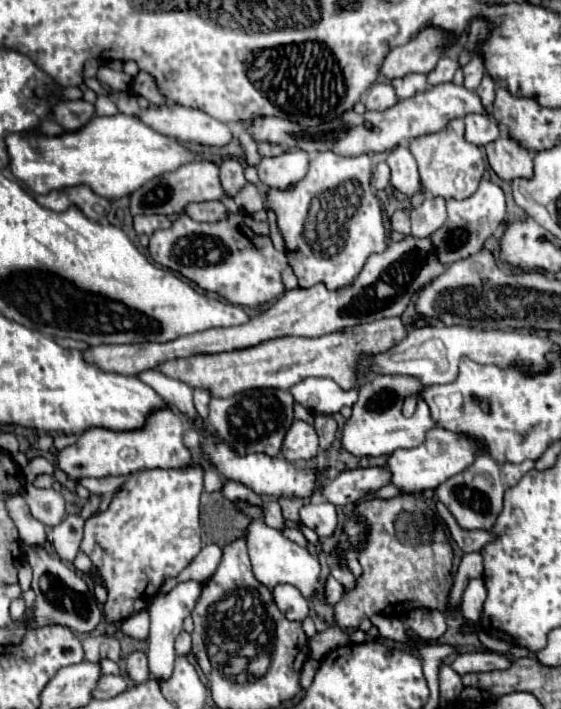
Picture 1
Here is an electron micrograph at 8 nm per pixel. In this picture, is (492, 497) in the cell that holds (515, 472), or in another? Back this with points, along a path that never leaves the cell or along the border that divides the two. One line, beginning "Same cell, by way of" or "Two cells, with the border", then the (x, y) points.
Same cell, by way of (501, 480)

